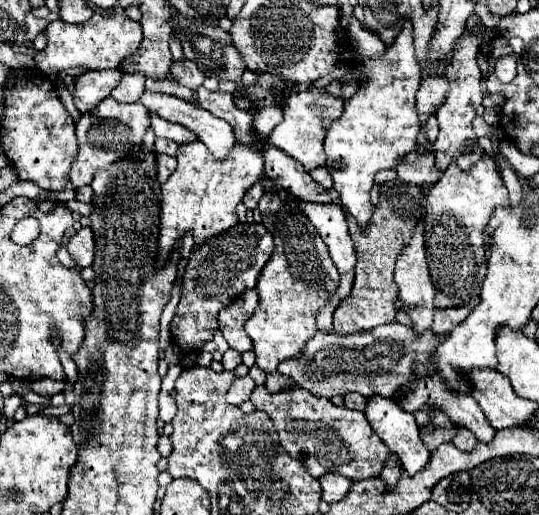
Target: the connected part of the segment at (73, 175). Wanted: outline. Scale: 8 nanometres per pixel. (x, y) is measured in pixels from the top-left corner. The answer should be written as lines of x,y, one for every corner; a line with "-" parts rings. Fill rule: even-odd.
112,96
104,98
94,110
82,114
80,120
76,122
76,138
78,138
80,150
70,170
70,182
76,188
86,186
92,182
96,170
110,166
112,162
116,162
116,158
132,154
132,150
136,150
136,146
142,144
142,136
148,126
150,126
150,116
148,116
148,110
140,106
140,102
122,104
122,102
116,102

